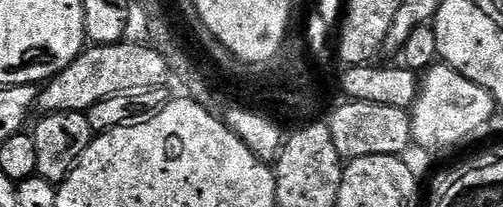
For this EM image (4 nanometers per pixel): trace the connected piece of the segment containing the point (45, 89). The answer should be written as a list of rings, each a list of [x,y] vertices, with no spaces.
[[[145,42],[104,43],[90,45],[81,55],[68,65],[59,75],[52,76],[39,90],[36,107],[42,115],[51,115],[61,111],[89,111],[96,101],[104,101],[104,97],[128,95],[148,91],[152,87],[163,86],[168,79],[165,59],[158,50]]]

